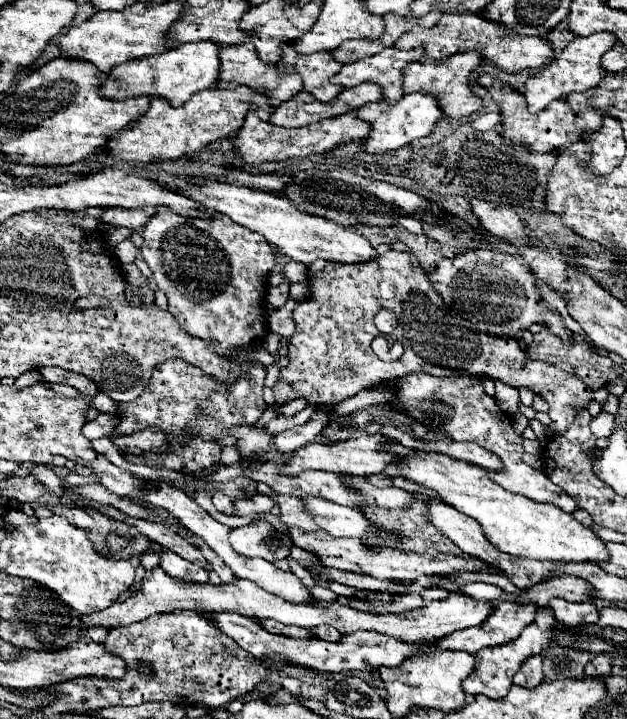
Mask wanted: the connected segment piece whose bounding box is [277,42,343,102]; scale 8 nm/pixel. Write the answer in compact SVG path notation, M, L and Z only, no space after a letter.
M291 44L281 46L281 60L277 66L285 68L285 72L297 72L303 78L303 90L307 90L319 102L331 102L343 88L329 82L341 70L341 64L333 60L331 52L319 52L311 56L297 54Z

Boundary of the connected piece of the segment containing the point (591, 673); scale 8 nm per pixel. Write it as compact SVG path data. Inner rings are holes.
M599 654L593 662L585 666L585 676L589 678L607 678L611 674L611 656L609 654Z

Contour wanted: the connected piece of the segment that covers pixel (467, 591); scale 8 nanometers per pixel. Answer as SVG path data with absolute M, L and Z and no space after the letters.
M481 582L459 586L457 592L463 594L463 596L469 596L473 600L497 600L503 594L501 588L497 588L493 584L481 584Z

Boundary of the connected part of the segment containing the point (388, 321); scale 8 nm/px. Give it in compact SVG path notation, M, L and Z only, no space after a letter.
M379 310L375 314L375 326L381 330L381 334L385 334L385 330L393 330L397 324L397 318L391 310Z

